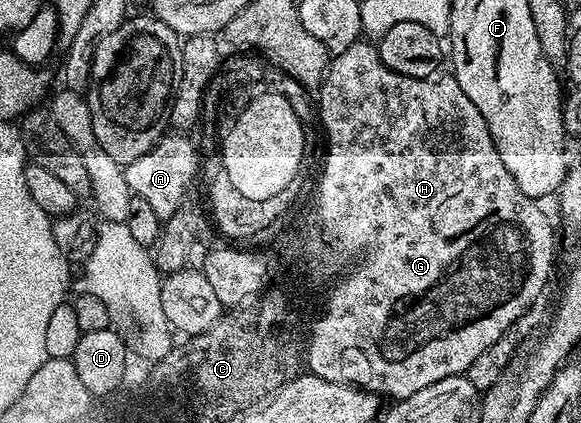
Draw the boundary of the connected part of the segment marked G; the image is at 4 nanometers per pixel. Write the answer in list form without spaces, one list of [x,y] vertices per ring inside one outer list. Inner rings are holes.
[[[360,39],[356,43],[352,43],[352,47],[348,47],[348,51],[333,54],[330,67],[326,71],[326,78],[322,80],[322,88],[316,97],[322,127],[328,131],[326,142],[330,146],[329,162],[332,163],[326,165],[326,175],[322,180],[321,219],[327,234],[331,236],[337,246],[345,246],[346,251],[353,254],[358,265],[354,272],[350,273],[349,277],[346,277],[343,283],[338,285],[337,292],[333,293],[327,317],[322,318],[322,321],[315,325],[314,335],[311,337],[310,364],[315,372],[320,373],[323,377],[328,377],[329,380],[355,381],[366,385],[369,389],[380,389],[385,393],[397,394],[401,401],[408,399],[416,391],[424,391],[424,387],[432,387],[432,383],[440,383],[440,379],[463,376],[466,369],[472,367],[472,362],[482,352],[488,351],[488,347],[492,347],[492,343],[496,343],[496,339],[500,339],[500,335],[504,335],[504,331],[513,329],[519,324],[518,320],[533,307],[534,300],[545,291],[546,284],[550,281],[550,272],[554,269],[554,225],[550,222],[549,215],[538,206],[541,204],[535,198],[524,195],[524,191],[520,191],[520,187],[516,185],[516,179],[512,179],[508,167],[504,167],[504,159],[500,159],[500,151],[488,131],[488,123],[484,119],[484,115],[480,115],[480,111],[476,111],[476,103],[472,103],[472,99],[468,99],[461,93],[460,83],[453,75],[442,76],[409,77],[408,75],[400,75],[396,71],[384,67],[377,48],[369,40]],[[436,111],[444,111],[446,121],[450,121],[450,117],[452,117],[452,119],[460,119],[458,121],[460,125],[462,123],[466,125],[466,137],[462,139],[462,143],[466,143],[468,153],[464,151],[462,155],[458,155],[460,157],[458,169],[462,171],[462,165],[464,165],[464,171],[466,171],[466,173],[460,173],[460,179],[464,175],[466,181],[464,183],[458,181],[460,189],[456,185],[454,185],[454,189],[460,195],[462,205],[468,205],[464,209],[472,209],[472,213],[468,213],[468,215],[472,215],[472,219],[464,219],[470,223],[462,223],[460,231],[420,231],[420,241],[418,241],[416,231],[412,231],[408,219],[404,219],[404,217],[378,217],[374,207],[378,205],[380,193],[384,199],[382,205],[386,203],[386,193],[382,189],[382,175],[380,175],[382,163],[394,163],[394,155],[396,155],[396,163],[424,163],[424,161],[428,161],[428,149],[426,149],[428,145],[424,143],[424,139],[428,141],[428,133],[434,129],[430,125],[434,125],[438,121]]]

